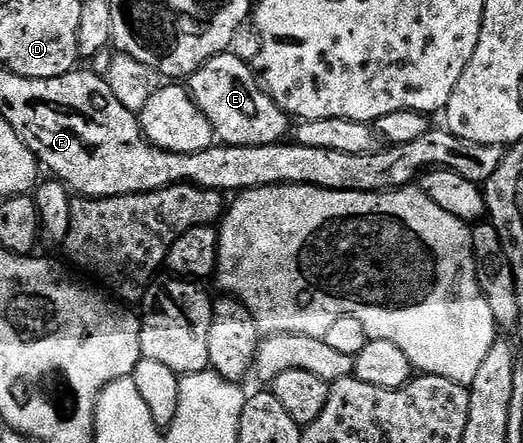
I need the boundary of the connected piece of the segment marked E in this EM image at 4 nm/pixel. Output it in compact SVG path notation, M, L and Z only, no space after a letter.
M232 50L219 52L217 56L210 57L198 70L194 70L186 80L188 93L194 98L198 110L202 110L202 114L210 120L215 139L221 145L266 146L281 143L290 132L288 113L283 112L274 102L274 98L270 98L268 91L262 87L257 69L234 53Z

